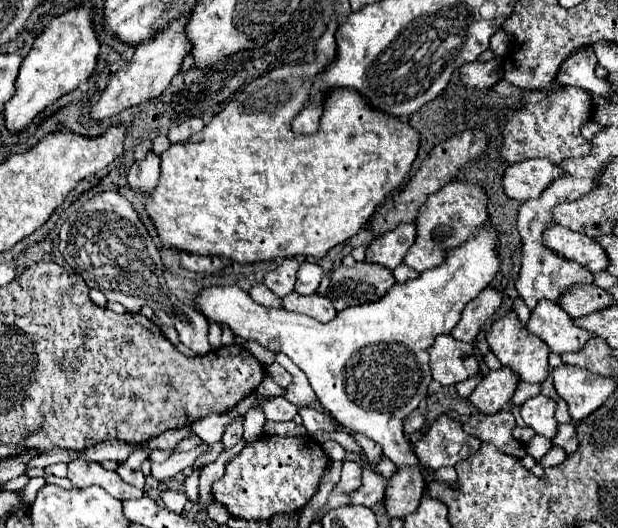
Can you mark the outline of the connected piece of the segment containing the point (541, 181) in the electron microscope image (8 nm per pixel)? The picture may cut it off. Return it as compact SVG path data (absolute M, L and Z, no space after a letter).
M533 158L511 164L503 176L503 188L509 198L519 202L539 196L555 178L565 176L565 170L547 158Z

